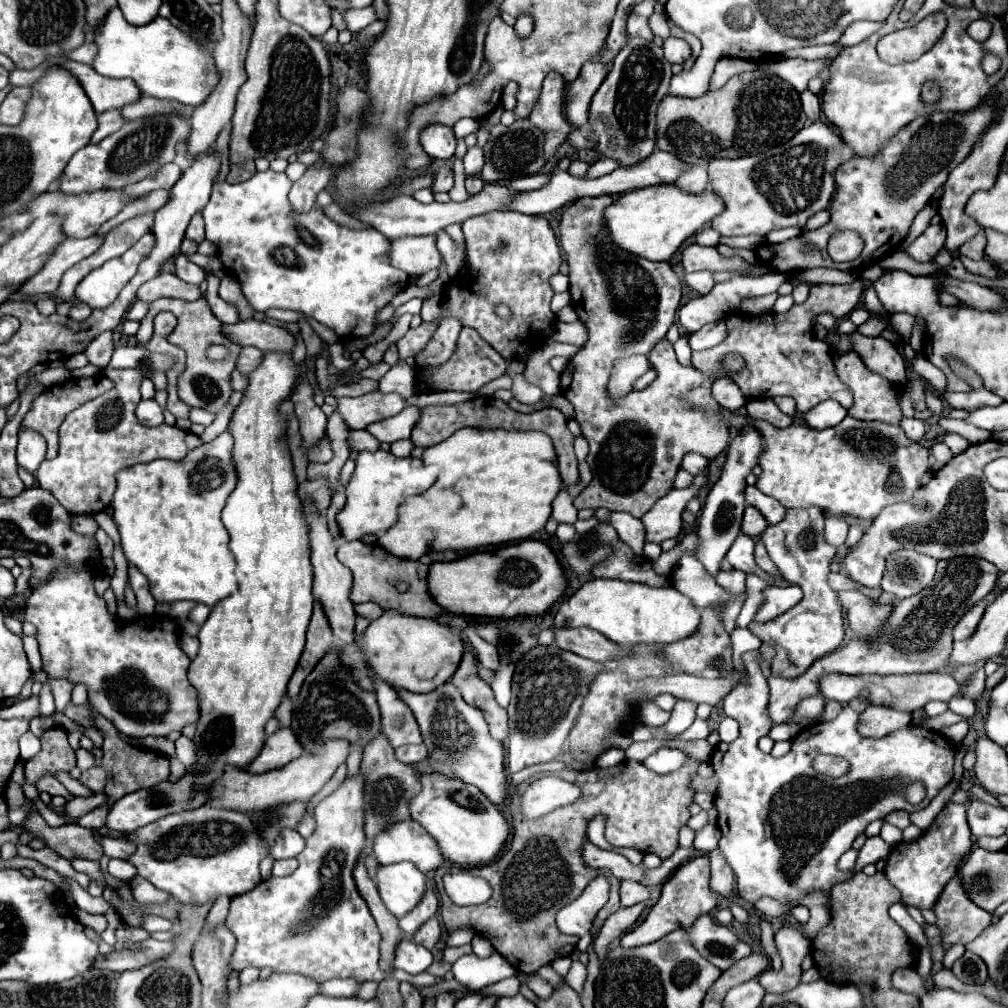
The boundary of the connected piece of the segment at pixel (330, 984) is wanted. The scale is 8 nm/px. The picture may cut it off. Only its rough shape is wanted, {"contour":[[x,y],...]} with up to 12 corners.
{"contour":[[331,979],[321,983],[316,996],[355,998],[362,982]]}

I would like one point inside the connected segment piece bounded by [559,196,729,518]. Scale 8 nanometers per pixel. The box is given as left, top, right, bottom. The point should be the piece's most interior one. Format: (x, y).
(627, 303)

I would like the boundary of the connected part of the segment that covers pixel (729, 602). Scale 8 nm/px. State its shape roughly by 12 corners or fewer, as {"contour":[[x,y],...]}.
{"contour":[[683,552],[673,586],[697,608],[719,604],[725,630],[735,628],[745,594],[729,596]]}

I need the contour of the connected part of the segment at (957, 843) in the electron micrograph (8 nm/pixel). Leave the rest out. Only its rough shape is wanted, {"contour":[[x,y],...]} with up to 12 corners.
{"contour":[[967,806],[891,848],[885,876],[903,902],[933,908],[973,840]]}

